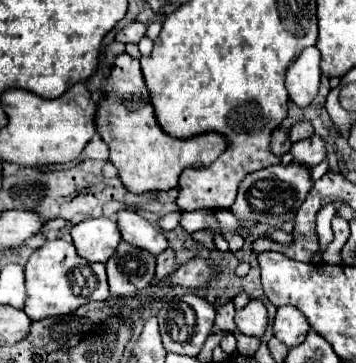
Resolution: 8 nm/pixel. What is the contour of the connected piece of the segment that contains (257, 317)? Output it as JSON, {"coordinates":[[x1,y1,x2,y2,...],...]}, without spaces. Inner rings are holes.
{"coordinates":[[252,299,246,307,236,311,234,323,238,327,240,333,252,337,256,334,264,334,266,327,268,327,268,311,266,305,260,299]]}

